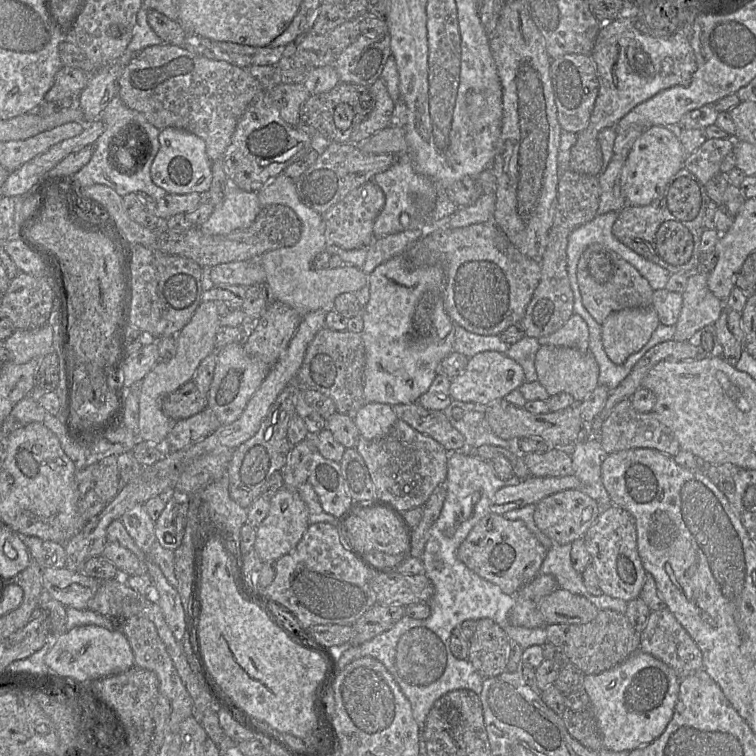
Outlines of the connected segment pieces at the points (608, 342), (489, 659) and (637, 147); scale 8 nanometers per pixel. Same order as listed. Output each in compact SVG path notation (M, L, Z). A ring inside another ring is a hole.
M652 306L627 308L609 315L602 324L602 344L609 359L616 365L625 363L648 343L659 324Z
M482 618L476 622L467 660L483 678L497 676L506 670L510 638L492 619Z
M652 126L634 142L624 159L621 171L621 190L631 206L646 206L663 191L669 179L684 167L686 155L678 138L676 128Z

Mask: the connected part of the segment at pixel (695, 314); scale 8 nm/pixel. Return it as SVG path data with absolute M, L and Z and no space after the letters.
M697 272L688 275L687 286L682 293L681 313L675 326L673 339L676 341L688 341L701 328L715 324L725 310L725 303L710 291L707 275Z

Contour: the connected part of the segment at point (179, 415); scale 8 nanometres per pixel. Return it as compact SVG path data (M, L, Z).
M189 381L161 400L161 410L172 422L187 419L206 408L206 397Z

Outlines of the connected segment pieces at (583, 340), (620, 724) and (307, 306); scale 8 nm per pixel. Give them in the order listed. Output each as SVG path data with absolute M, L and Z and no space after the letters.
M574 314L562 328L538 341L541 346L552 345L589 351L589 328L583 318Z
M641 650L608 670L585 675L583 689L592 705L603 748L631 751L658 738L673 716L680 682L669 666Z
M283 172L268 182L257 192L257 195L261 207L267 205L287 206L296 213L303 225L302 238L295 246L267 251L258 258L265 271L265 285L274 300L289 305L303 317L318 310L331 311L338 296L344 293L356 294L368 285L369 275L354 266L326 270L312 269L314 258L324 252L328 246L325 223L321 214L301 201L293 179Z

